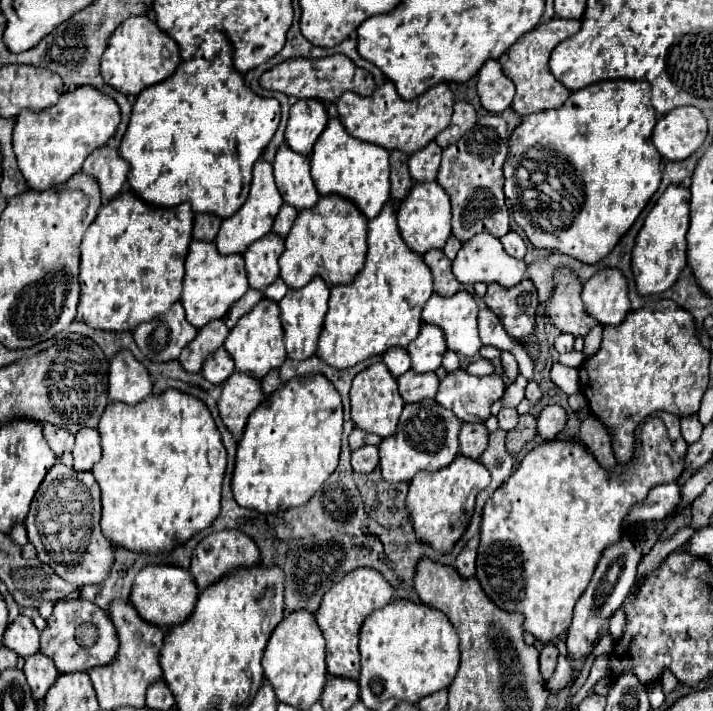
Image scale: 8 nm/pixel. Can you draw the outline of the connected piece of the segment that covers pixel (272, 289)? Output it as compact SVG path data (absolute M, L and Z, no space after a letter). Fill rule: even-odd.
M278 278L278 280L274 280L274 284L270 284L268 288L266 288L266 292L264 292L264 296L266 298L270 298L270 300L282 300L284 298L284 294L288 292L288 286L286 286L286 282L282 280L282 278Z

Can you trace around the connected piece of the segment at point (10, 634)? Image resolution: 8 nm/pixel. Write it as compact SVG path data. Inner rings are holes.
M20 614L12 624L8 624L8 628L4 632L4 646L26 658L26 656L38 652L40 632L28 616Z

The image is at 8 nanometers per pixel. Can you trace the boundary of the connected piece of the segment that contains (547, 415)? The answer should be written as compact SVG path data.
M552 404L552 406L546 406L540 416L538 416L538 434L544 438L544 440L554 440L566 426L566 412L562 406L558 404Z

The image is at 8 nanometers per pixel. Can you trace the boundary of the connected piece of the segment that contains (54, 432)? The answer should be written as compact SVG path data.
M44 424L44 436L58 458L64 452L70 452L74 446L74 434L70 434L66 428L54 428L54 424Z

